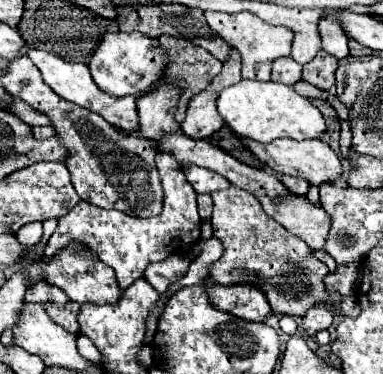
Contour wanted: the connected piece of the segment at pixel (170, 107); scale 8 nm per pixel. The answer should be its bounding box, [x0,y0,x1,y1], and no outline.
[137,86,179,140]

